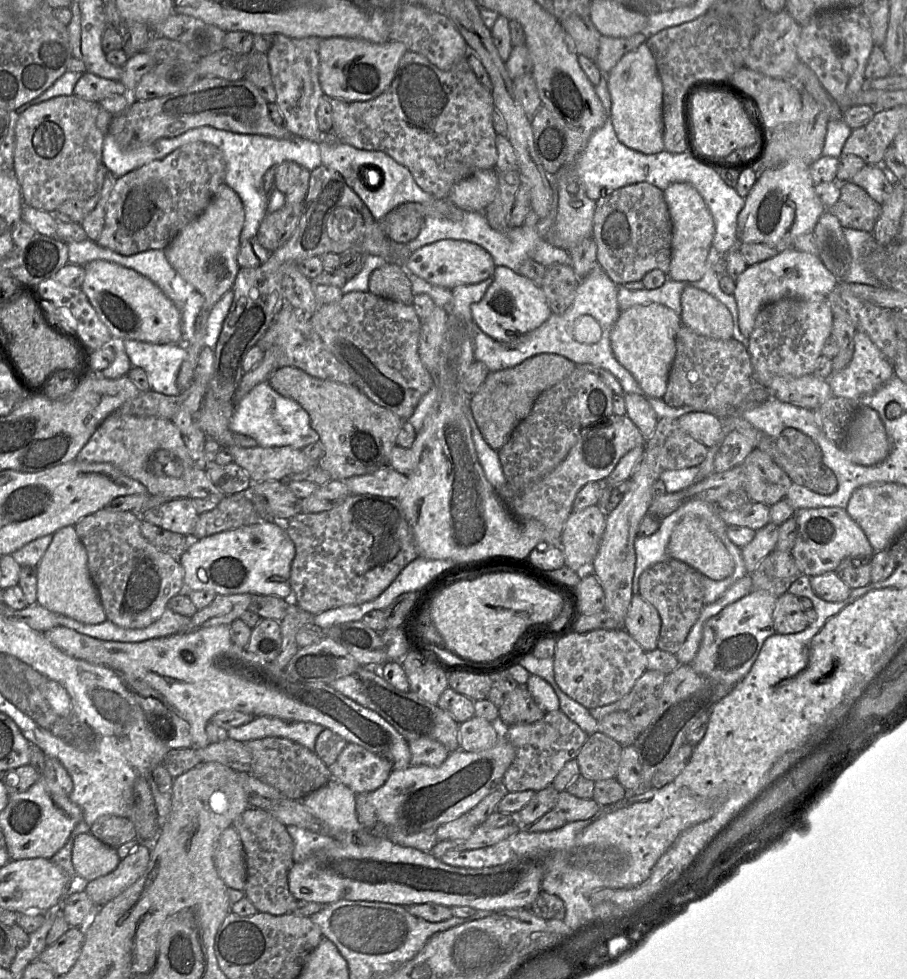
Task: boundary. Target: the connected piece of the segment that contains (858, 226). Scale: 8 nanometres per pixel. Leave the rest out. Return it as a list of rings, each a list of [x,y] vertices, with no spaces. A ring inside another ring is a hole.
[[[839,182],[840,197],[827,211],[839,220],[843,228],[872,232],[882,205],[864,189],[852,182]]]

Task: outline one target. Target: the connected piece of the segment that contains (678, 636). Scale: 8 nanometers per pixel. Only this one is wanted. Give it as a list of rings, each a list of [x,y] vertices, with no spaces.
[[[668,558],[647,568],[639,577],[638,594],[655,607],[660,619],[661,629],[657,648],[672,654],[676,654],[685,642],[691,628],[698,620],[705,606],[704,587],[702,585],[702,574],[674,558]]]

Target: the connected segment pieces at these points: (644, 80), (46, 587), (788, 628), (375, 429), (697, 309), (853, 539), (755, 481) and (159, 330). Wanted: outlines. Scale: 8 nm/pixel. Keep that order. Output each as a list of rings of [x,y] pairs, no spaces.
[[[643,43],[625,54],[605,77],[611,97],[611,122],[618,140],[628,148],[644,154],[664,150],[663,87],[648,46]]]
[[[74,526],[59,529],[37,565],[37,599],[42,607],[85,624],[107,620],[104,608],[87,564],[87,551]]]
[[[787,592],[777,599],[773,625],[778,634],[798,633],[809,626],[797,596]]]
[[[292,366],[275,369],[267,382],[277,393],[296,401],[308,412],[311,427],[318,433],[319,441],[323,445],[323,455],[318,465],[330,474],[331,480],[347,480],[353,476],[370,474],[389,466],[390,452],[396,445],[396,437],[403,419],[374,403],[355,385],[316,378]]]
[[[687,287],[681,296],[682,325],[715,339],[730,339],[734,333],[729,309],[708,292]]]
[[[818,507],[796,510],[797,537],[790,553],[802,575],[814,577],[834,572],[844,560],[868,559],[874,549],[862,528],[845,508]]]
[[[755,449],[745,459],[746,491],[754,502],[773,505],[787,497],[793,484],[769,454]]]
[[[106,260],[91,261],[84,265],[84,269],[85,279],[80,289],[113,338],[183,344],[181,313],[153,281],[131,268]]]

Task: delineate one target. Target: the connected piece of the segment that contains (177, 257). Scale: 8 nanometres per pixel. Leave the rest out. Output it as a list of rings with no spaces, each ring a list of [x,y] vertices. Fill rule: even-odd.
[[[222,183],[206,209],[188,223],[164,248],[170,265],[204,297],[203,307],[196,319],[193,338],[184,344],[187,356],[177,377],[180,391],[189,388],[197,365],[199,353],[206,346],[207,317],[220,298],[231,290],[240,266],[237,255],[240,248],[240,234],[245,221],[245,210],[239,195],[227,184]]]

